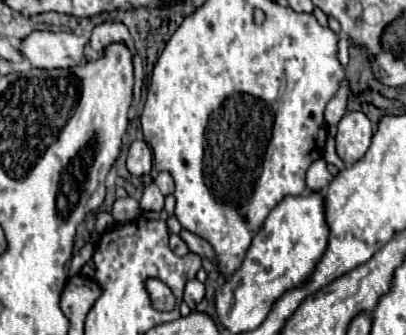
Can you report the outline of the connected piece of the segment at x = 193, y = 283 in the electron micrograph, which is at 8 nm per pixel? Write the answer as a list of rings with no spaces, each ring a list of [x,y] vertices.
[[[195,278],[195,280],[189,280],[187,286],[185,286],[185,302],[191,310],[195,310],[195,306],[203,300],[205,296],[205,286]]]

